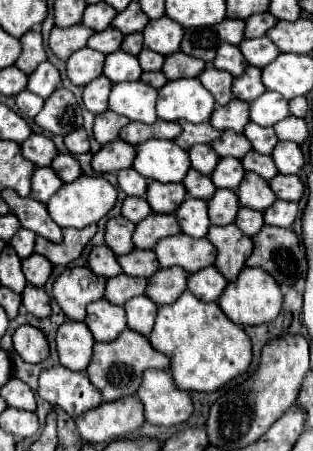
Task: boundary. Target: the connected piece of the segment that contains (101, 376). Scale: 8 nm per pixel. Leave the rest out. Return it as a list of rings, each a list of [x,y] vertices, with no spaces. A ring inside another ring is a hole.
[[[126,328],[116,340],[94,344],[94,358],[88,366],[88,376],[90,376],[90,382],[102,392],[102,398],[108,402],[108,400],[124,398],[124,396],[134,396],[140,382],[142,382],[142,374],[150,368],[168,370],[170,368],[170,358],[166,354],[160,354],[158,350],[154,350],[146,336]],[[114,366],[122,368],[118,372],[118,376],[114,376],[114,372],[112,372]]]

